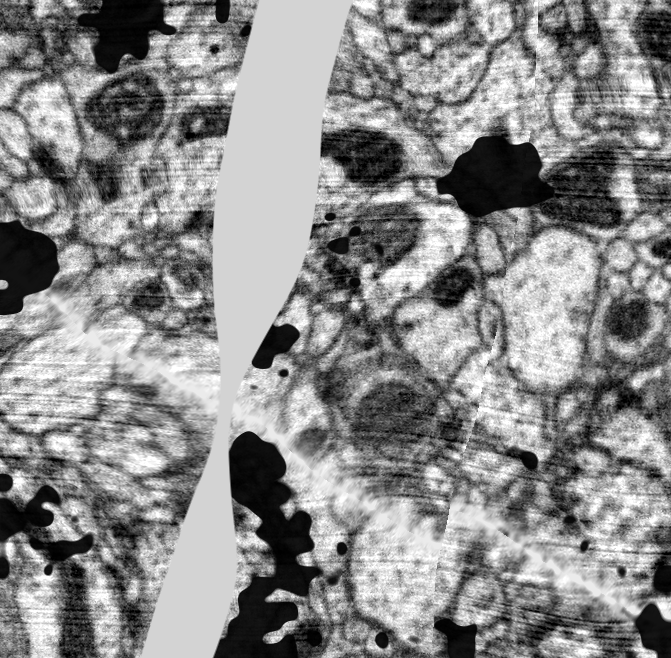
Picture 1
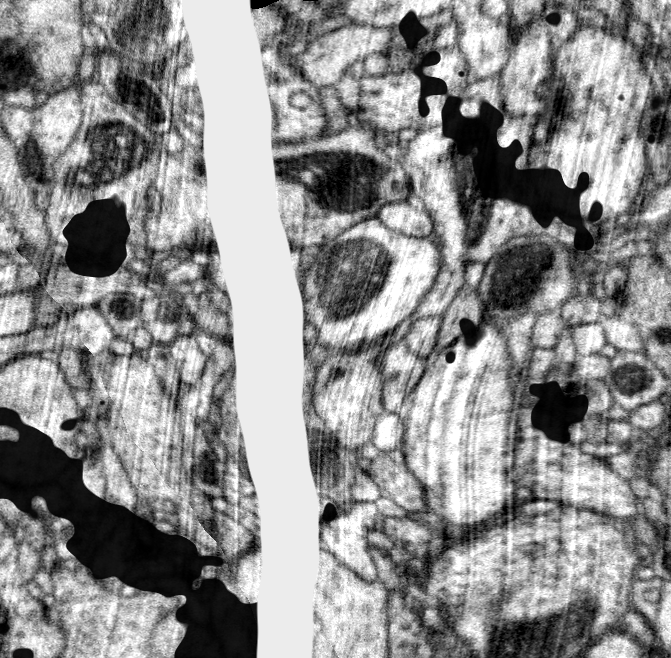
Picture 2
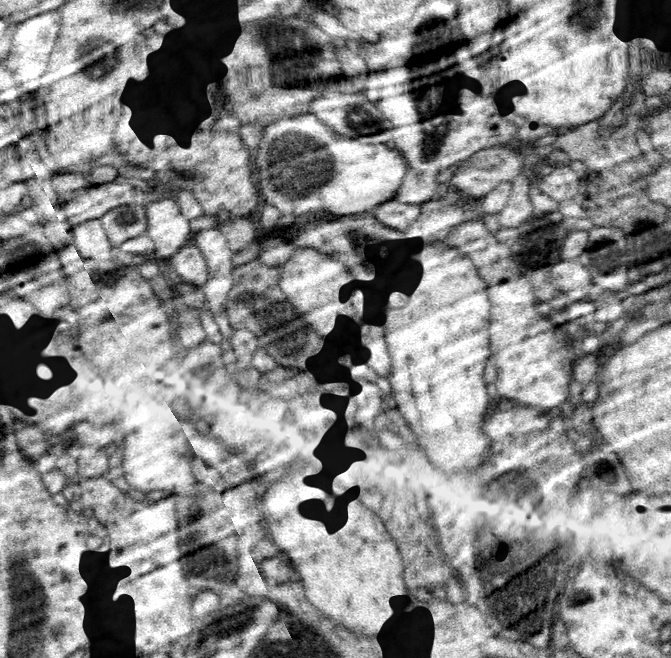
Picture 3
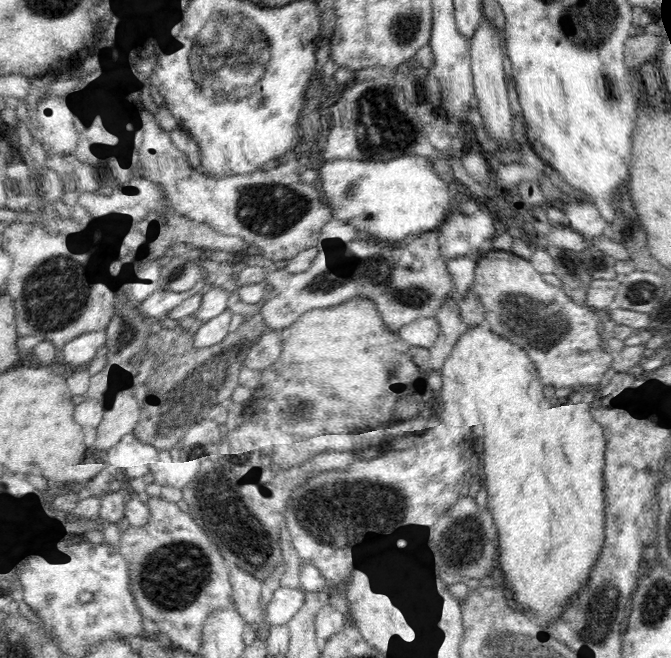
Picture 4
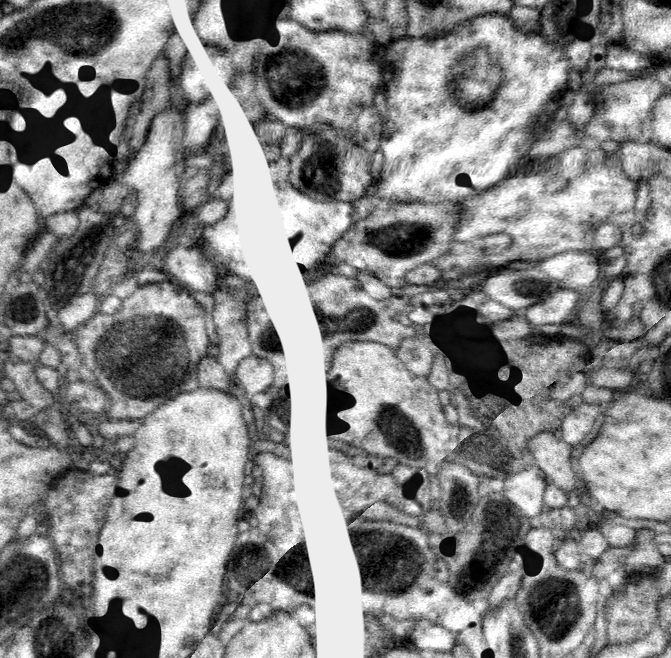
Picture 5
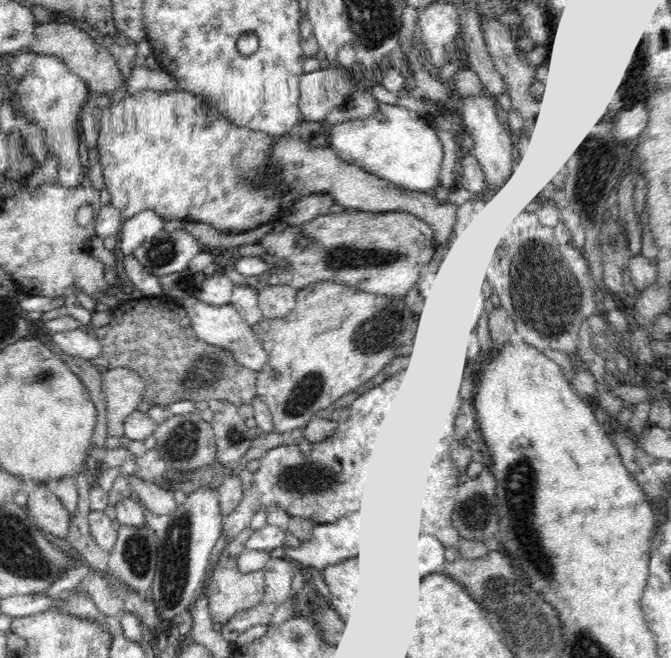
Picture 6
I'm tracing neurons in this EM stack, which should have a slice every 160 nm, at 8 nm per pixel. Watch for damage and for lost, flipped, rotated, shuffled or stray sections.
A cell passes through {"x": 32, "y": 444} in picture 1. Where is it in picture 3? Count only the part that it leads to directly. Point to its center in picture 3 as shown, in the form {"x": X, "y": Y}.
{"x": 32, "y": 441}

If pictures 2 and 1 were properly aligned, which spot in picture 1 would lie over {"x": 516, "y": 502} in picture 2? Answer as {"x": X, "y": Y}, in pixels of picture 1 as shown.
{"x": 579, "y": 439}

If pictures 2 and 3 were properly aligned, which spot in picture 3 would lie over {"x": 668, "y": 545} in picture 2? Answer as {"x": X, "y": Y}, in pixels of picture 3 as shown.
{"x": 607, "y": 459}

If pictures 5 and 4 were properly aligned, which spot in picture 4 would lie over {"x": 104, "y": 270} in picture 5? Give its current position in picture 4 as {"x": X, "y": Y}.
{"x": 557, "y": 249}

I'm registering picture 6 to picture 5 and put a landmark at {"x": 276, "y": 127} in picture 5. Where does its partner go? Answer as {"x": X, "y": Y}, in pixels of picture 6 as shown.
{"x": 393, "y": 62}

